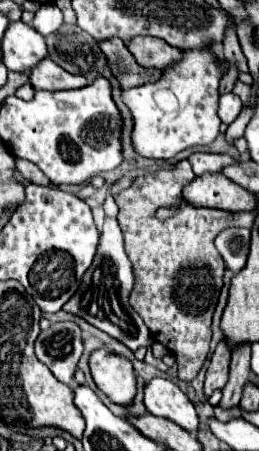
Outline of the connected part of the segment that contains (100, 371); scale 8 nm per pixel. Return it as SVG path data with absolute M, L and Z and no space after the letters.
M101 347L89 355L89 371L95 385L119 405L129 405L135 397L135 371L129 359Z

